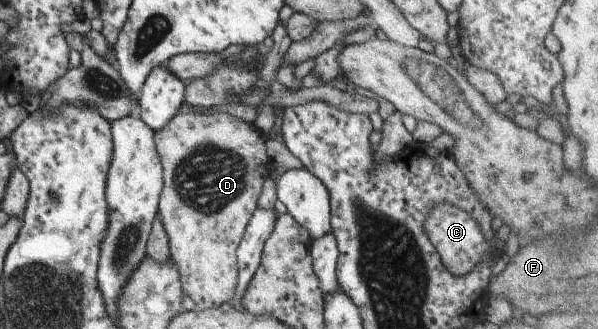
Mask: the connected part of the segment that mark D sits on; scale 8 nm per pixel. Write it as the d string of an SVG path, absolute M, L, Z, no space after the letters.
M228 113L177 114L154 133L164 168L158 215L168 234L170 258L178 266L184 293L195 302L197 309L217 309L223 302L230 303L236 295L236 252L246 226L258 208L265 179L273 169L265 146L268 137L263 136L255 125Z

